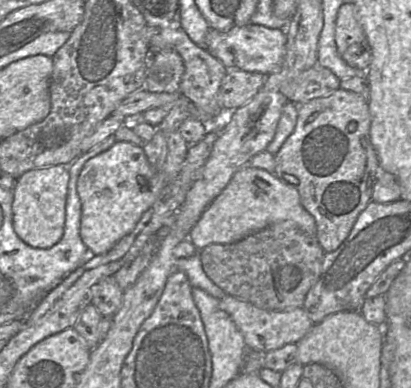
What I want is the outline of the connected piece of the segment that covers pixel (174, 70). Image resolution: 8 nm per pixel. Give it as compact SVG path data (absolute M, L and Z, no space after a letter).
M173 49L155 53L148 63L148 75L143 89L171 93L177 90L185 70L183 59Z

